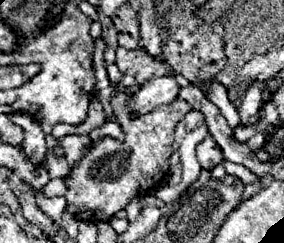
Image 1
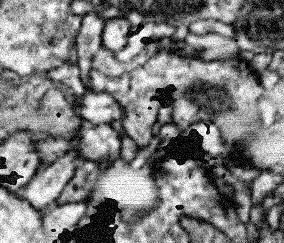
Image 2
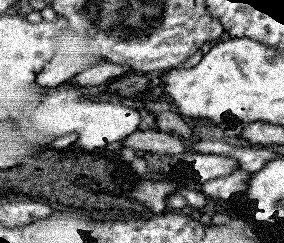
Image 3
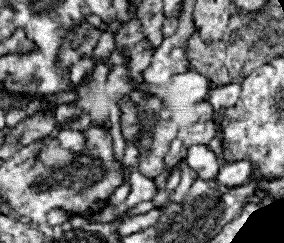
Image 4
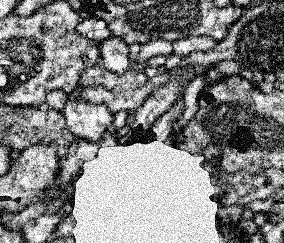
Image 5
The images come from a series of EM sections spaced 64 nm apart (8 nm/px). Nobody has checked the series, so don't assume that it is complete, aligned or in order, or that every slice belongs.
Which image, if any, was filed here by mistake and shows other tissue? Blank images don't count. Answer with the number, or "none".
3

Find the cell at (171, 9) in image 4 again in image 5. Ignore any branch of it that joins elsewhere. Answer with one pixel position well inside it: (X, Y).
(37, 232)

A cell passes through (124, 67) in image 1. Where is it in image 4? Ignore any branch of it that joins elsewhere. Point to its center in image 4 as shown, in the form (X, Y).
(169, 61)

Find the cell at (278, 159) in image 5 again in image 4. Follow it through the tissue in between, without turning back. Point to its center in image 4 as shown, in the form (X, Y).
(37, 179)

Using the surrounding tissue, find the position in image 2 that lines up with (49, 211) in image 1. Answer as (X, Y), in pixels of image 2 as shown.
(269, 103)

